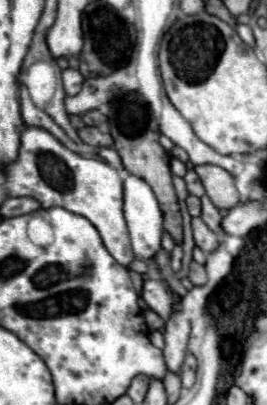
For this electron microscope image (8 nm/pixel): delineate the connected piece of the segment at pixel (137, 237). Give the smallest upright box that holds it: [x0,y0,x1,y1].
[124,175,162,261]

